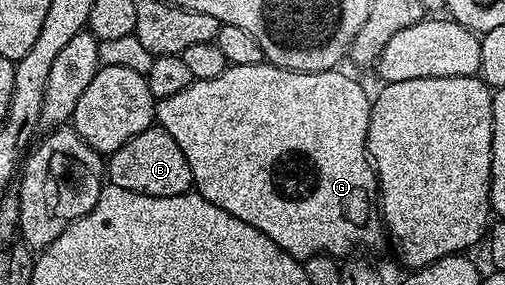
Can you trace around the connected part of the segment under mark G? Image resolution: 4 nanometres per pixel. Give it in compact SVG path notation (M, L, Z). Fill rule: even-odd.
M263 64L261 66L227 65L220 76L212 80L195 80L184 92L176 92L176 96L161 99L156 106L156 122L163 130L180 144L180 152L184 152L184 160L188 160L188 168L192 168L194 177L193 189L204 200L224 208L236 220L244 220L244 224L252 224L268 240L272 240L284 252L293 258L305 260L317 254L331 254L336 259L350 256L353 250L362 250L365 246L374 246L384 238L384 223L380 209L378 193L378 175L366 153L366 124L370 117L372 105L371 95L354 78L341 74L341 69L324 72L296 72L285 70L279 66Z

